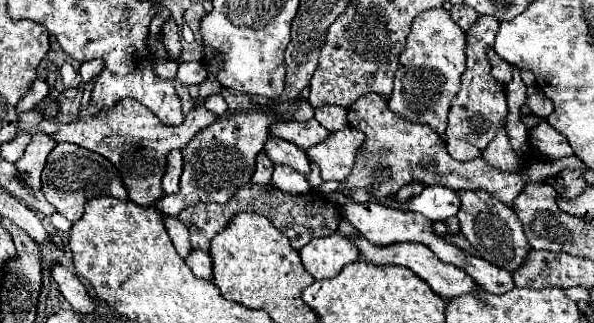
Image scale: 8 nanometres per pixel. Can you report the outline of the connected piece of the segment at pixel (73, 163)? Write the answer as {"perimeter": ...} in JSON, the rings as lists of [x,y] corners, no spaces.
{"perimeter":[[[59,142],[49,158],[47,158],[47,166],[43,170],[43,194],[45,198],[57,208],[57,212],[61,212],[69,222],[75,222],[81,218],[85,204],[91,198],[99,198],[99,196],[113,196],[117,200],[129,200],[125,184],[121,180],[119,174],[115,174],[115,166],[103,158],[101,154],[95,154],[87,148],[81,148],[77,144],[69,144],[69,142]]]}

